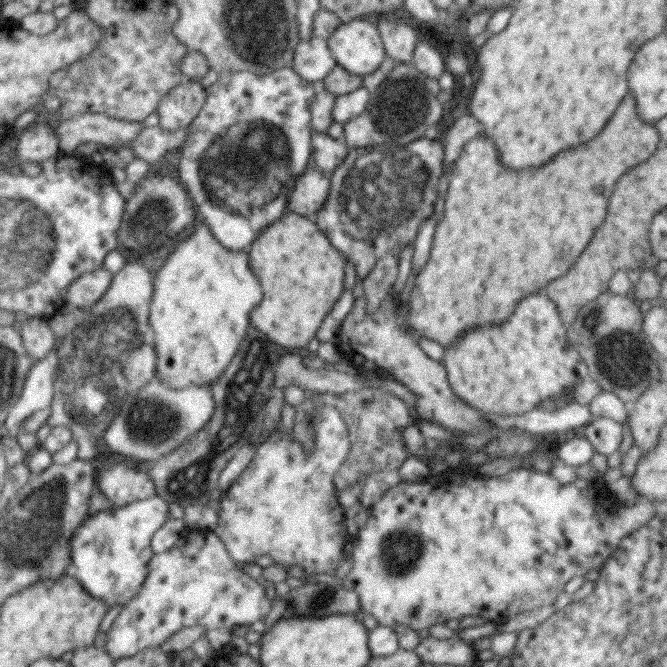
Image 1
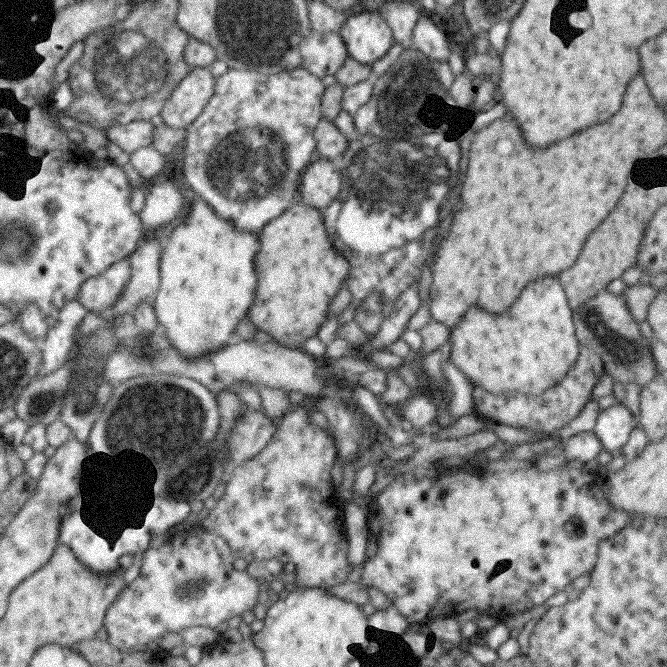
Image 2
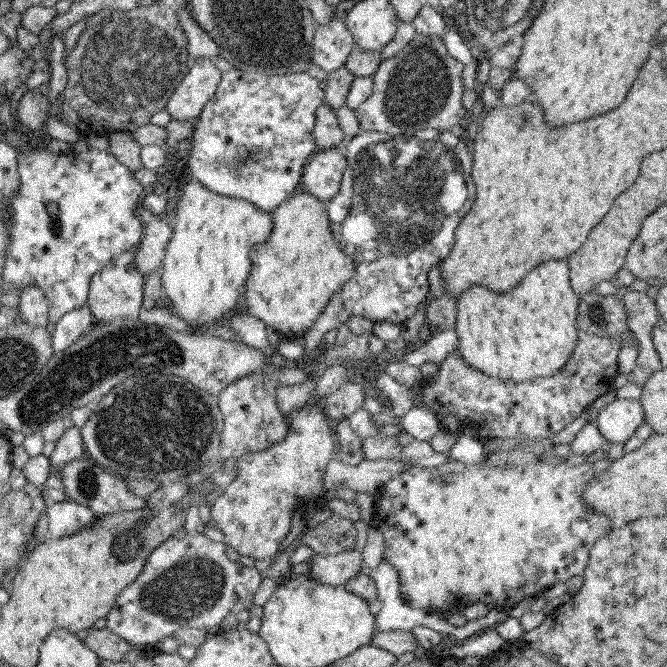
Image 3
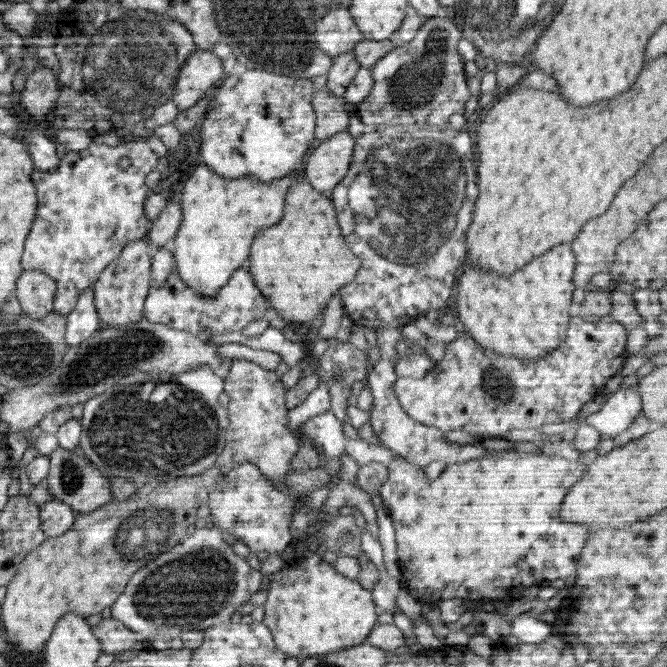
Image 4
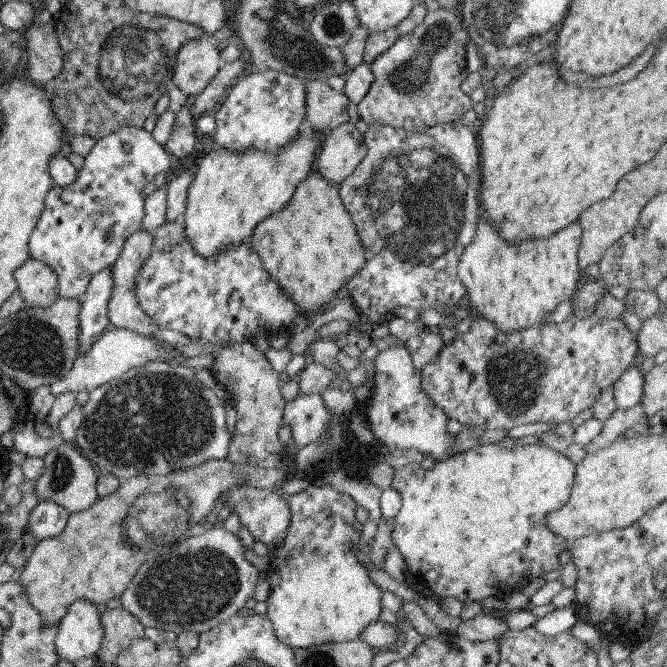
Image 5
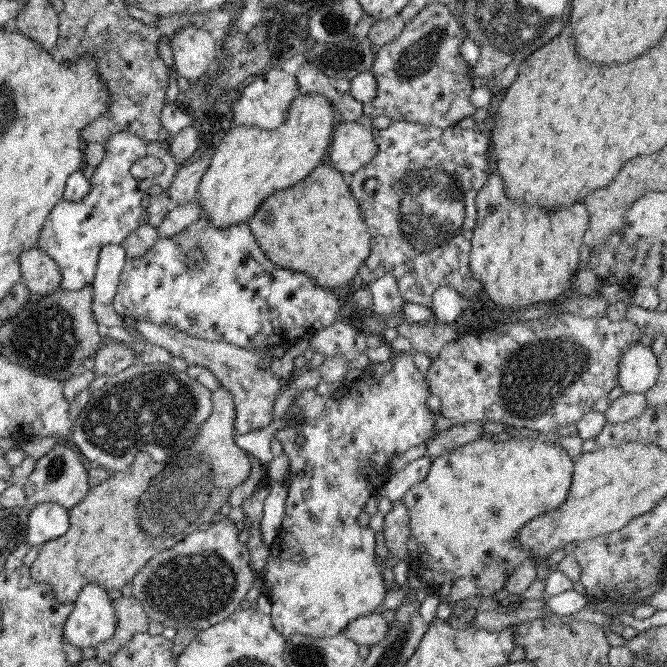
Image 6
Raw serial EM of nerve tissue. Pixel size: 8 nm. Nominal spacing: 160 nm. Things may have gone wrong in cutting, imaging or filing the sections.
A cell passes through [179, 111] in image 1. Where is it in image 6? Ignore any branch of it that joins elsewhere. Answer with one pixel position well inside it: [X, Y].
[193, 49]

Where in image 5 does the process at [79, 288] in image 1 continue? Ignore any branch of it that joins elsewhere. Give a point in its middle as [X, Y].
[124, 311]

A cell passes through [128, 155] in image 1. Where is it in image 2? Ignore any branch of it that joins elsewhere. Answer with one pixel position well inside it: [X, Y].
[137, 135]

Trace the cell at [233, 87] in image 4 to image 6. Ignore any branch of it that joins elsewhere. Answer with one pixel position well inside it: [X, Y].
[265, 103]

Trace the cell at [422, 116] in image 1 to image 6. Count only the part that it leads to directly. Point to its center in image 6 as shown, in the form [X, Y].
[420, 77]

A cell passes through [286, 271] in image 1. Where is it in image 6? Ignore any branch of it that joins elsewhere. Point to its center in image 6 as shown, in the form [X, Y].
[316, 228]

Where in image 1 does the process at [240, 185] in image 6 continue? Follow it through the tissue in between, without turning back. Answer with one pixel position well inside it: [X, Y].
[203, 296]

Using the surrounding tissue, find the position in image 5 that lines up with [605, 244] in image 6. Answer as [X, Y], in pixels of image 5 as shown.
[605, 244]

